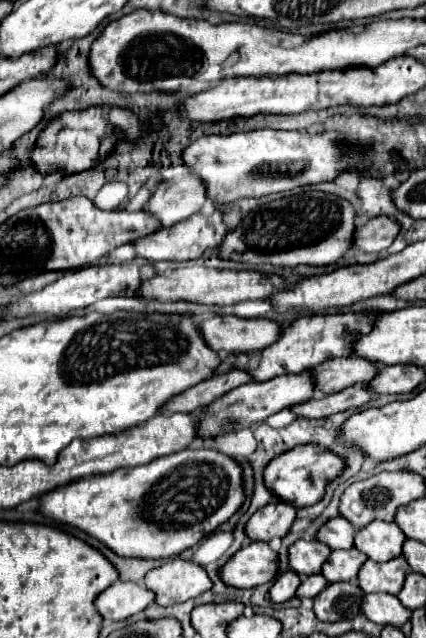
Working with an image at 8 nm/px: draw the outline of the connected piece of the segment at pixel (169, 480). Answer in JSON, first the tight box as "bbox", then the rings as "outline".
{"bbox":[42,446,246,558],"outline":[[[214,446],[186,448],[172,456],[162,456],[140,468],[118,468],[104,476],[90,476],[68,486],[56,488],[42,498],[42,512],[70,526],[76,526],[104,542],[120,556],[136,558],[170,558],[186,548],[192,548],[230,516],[234,516],[246,500],[242,466]]]}

